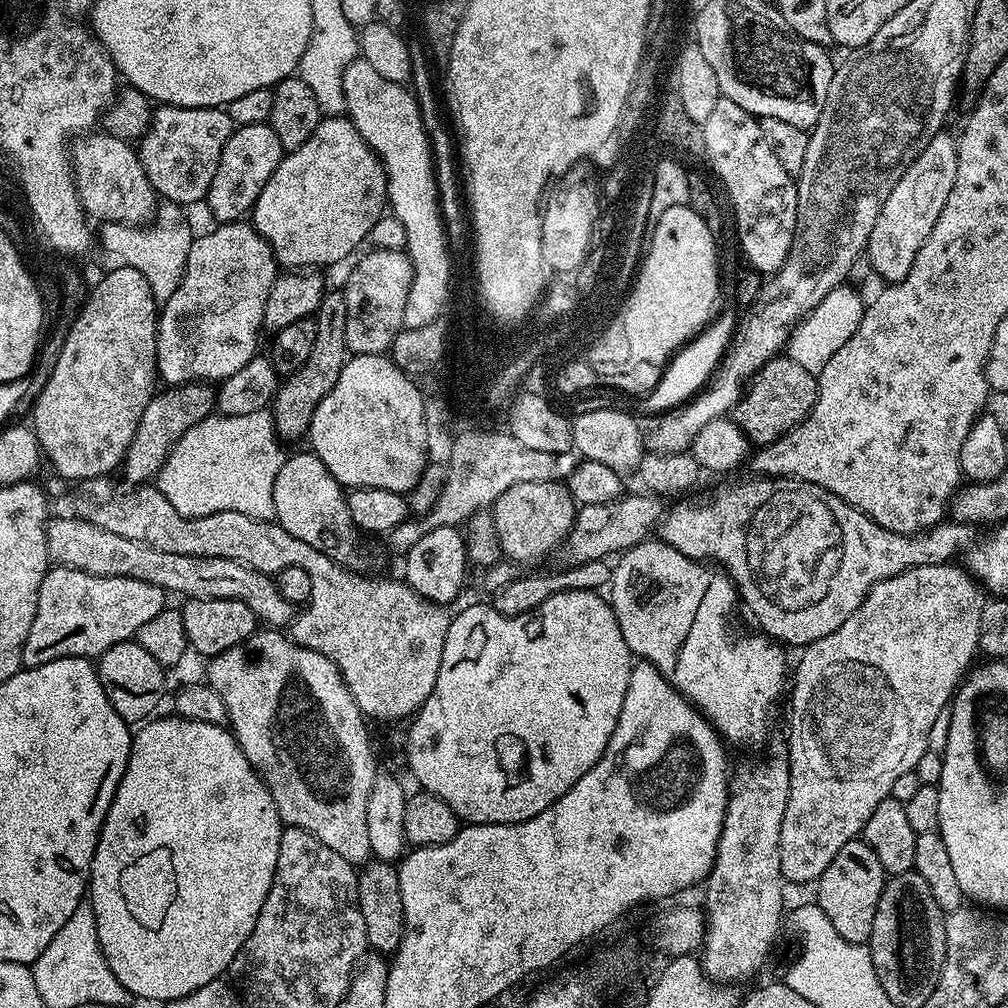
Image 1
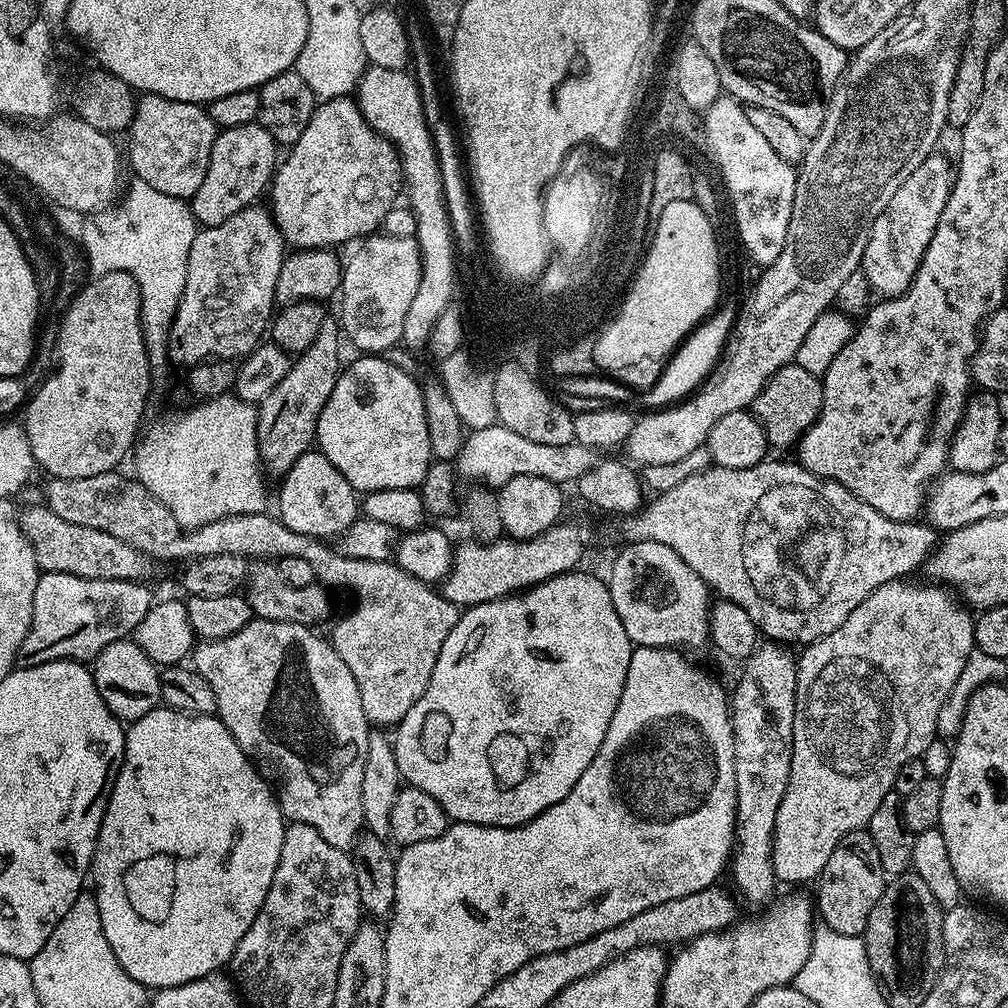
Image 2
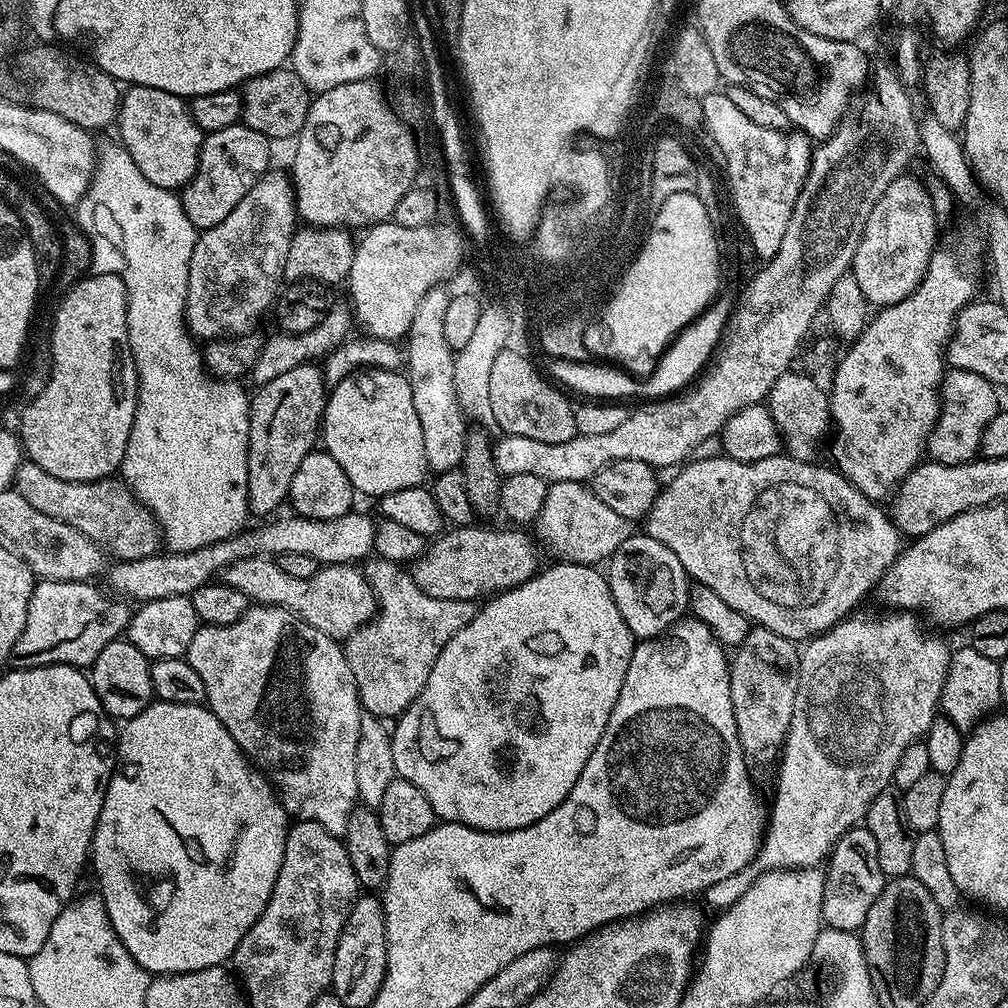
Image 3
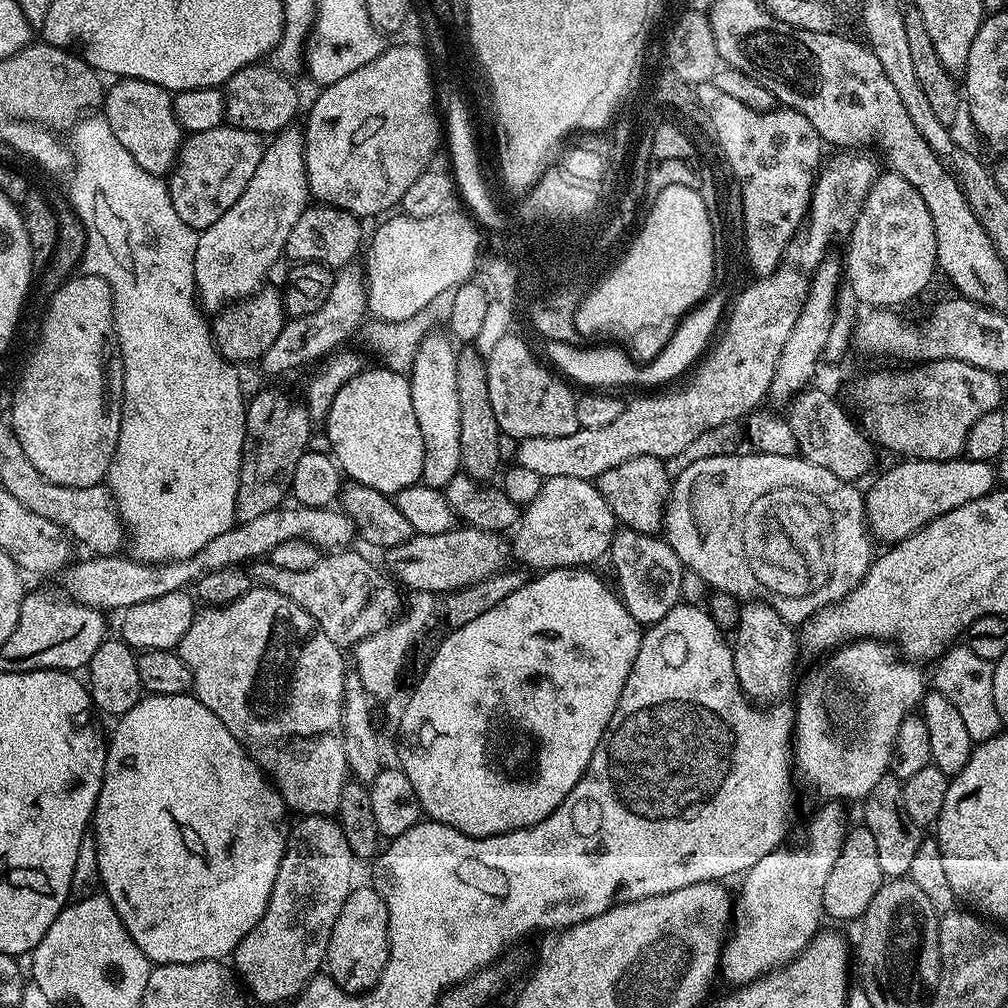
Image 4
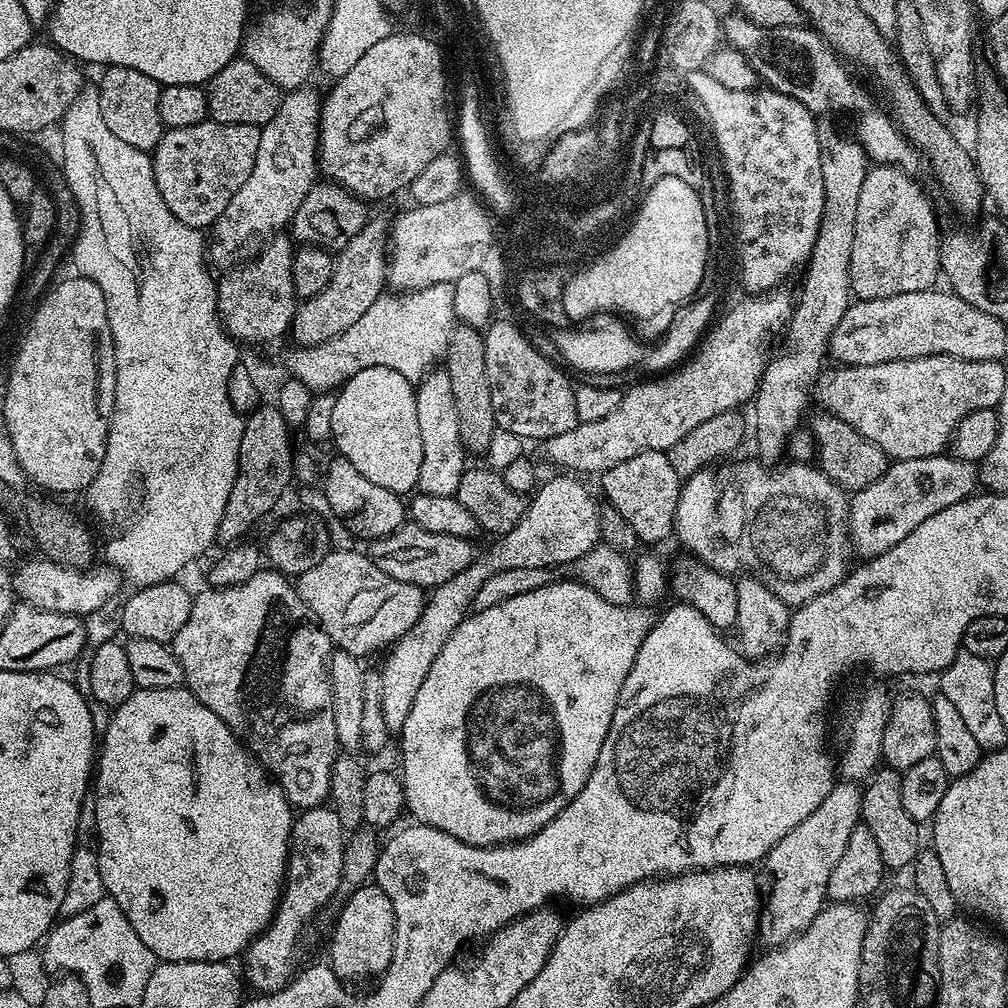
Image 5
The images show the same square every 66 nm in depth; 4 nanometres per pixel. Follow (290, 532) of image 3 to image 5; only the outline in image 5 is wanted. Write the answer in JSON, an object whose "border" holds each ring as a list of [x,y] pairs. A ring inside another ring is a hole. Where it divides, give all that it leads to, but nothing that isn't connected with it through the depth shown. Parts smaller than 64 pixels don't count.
{"border":[[[47,558],[32,560],[20,569],[15,569],[12,578],[12,591],[23,603],[31,604],[47,612],[57,612],[67,616],[89,616],[98,606],[117,599],[120,592],[121,577],[115,568],[89,566],[83,570],[70,568],[65,564],[56,563]]]}

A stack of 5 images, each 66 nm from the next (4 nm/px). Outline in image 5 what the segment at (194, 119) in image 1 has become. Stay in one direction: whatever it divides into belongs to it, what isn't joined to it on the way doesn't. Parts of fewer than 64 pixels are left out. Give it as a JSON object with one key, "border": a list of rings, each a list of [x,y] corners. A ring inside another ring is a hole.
{"border":[[[126,66],[105,67],[104,77],[98,83],[100,93],[100,109],[102,119],[111,132],[122,138],[134,150],[142,150],[151,153],[159,148],[164,139],[165,127],[160,113],[160,93],[162,85],[154,78],[146,78],[142,70],[134,70]]]}

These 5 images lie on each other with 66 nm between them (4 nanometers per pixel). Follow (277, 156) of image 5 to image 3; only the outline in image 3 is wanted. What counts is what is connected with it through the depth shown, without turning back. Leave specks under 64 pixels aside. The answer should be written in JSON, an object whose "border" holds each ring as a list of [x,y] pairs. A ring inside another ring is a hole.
{"border":[[[269,170],[248,191],[246,198],[218,222],[218,226],[205,228],[197,235],[196,245],[190,254],[190,282],[186,294],[184,320],[193,337],[200,342],[222,340],[233,336],[246,336],[264,316],[264,311],[273,307],[282,287],[286,253],[290,250],[292,233],[297,231],[296,193],[292,191],[289,173]]]}

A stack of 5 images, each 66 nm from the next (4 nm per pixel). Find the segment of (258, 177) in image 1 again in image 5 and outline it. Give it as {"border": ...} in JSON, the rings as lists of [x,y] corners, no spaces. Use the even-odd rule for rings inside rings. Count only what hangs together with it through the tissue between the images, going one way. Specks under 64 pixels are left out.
{"border":[[[211,118],[203,120],[198,126],[167,129],[164,139],[152,156],[152,169],[158,194],[162,194],[174,218],[178,218],[178,222],[186,222],[186,226],[191,228],[211,229],[222,210],[230,206],[230,198],[242,190],[242,182],[250,178],[250,170],[254,170],[258,158],[259,141],[260,128],[255,124],[219,124]]]}

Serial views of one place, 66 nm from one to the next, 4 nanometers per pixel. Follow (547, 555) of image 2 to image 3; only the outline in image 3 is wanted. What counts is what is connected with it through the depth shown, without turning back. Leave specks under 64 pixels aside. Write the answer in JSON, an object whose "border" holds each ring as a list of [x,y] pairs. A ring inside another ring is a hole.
{"border":[[[456,526],[435,537],[424,553],[411,561],[414,582],[430,598],[474,600],[509,592],[541,571],[541,549],[527,531],[508,528],[476,528]],[[452,531],[452,532],[451,532]],[[516,531],[516,532],[511,532]],[[537,548],[537,549],[536,549]]]}

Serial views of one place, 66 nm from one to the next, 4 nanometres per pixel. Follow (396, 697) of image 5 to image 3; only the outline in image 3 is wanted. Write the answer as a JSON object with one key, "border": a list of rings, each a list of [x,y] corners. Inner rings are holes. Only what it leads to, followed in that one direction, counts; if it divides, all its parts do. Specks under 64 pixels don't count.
{"border":[[[584,482],[549,484],[546,502],[542,502],[542,510],[534,521],[535,528],[535,539],[547,555],[549,552],[556,556],[552,558],[565,564],[593,566],[603,565],[614,554],[614,550],[618,550],[618,546],[622,546],[622,542],[634,534],[633,521],[610,510]]]}

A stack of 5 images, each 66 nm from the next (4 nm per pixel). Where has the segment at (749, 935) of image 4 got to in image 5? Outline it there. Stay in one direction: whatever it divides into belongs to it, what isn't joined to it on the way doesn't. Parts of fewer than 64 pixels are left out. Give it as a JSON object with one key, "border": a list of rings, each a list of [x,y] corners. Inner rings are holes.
{"border":[[[856,782],[833,783],[830,794],[822,798],[818,810],[802,818],[786,838],[782,838],[768,851],[766,865],[768,872],[772,875],[772,893],[767,893],[762,904],[762,919],[758,929],[759,939],[765,940],[768,946],[779,946],[786,941],[792,940],[798,933],[804,932],[814,922],[814,918],[826,907],[828,900],[828,883],[834,866],[838,866],[838,858],[846,851],[846,842],[850,842],[850,834],[854,834],[856,827],[862,823],[860,818],[860,807],[862,806],[862,788]]]}

